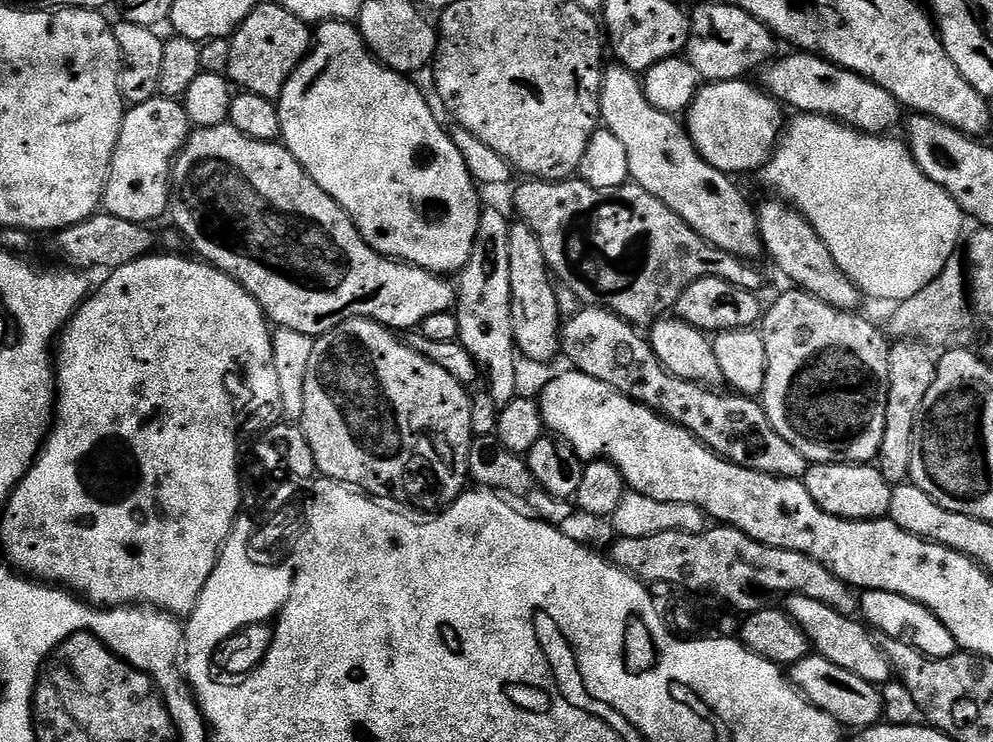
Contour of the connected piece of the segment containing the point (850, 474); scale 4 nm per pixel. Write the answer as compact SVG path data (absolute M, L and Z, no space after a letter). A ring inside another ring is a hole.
M813 464L808 473L804 475L806 490L810 490L810 498L818 502L826 514L834 514L843 520L882 520L888 516L890 510L890 498L893 485L886 482L886 478L880 473L879 467L867 464Z

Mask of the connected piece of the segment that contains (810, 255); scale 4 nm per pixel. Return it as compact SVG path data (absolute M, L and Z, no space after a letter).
M768 198L764 205L759 205L760 237L764 243L767 259L776 263L776 268L788 280L793 280L795 287L808 292L814 298L826 302L826 306L834 306L843 312L856 312L859 309L862 293L854 281L845 274L838 262L834 262L834 254L826 250L826 242L818 238L804 215L791 204L779 199Z

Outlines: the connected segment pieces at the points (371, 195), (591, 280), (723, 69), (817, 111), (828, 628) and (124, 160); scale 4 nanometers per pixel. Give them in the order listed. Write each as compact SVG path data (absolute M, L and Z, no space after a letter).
M327 20L315 29L314 43L308 56L294 70L294 74L290 74L290 78L282 90L278 101L280 135L288 152L294 154L294 158L304 167L306 174L310 174L310 178L314 178L314 182L318 182L318 186L322 186L322 190L326 190L326 194L330 194L330 198L334 198L334 202L338 202L344 207L346 214L362 234L362 238L374 251L388 256L392 260L424 268L428 272L456 274L466 266L466 262L474 250L474 238L478 234L478 222L482 211L480 196L476 193L478 185L472 179L462 154L458 154L458 146L454 146L451 135L446 131L446 128L444 132L439 118L432 113L427 98L408 80L411 79L407 75L390 70L368 51L364 40L360 37L359 27L355 23Z
M528 178L523 181L525 184L517 183L515 185L516 193L512 196L512 204L516 207L516 216L521 221L528 224L530 230L538 238L541 243L542 254L545 255L545 262L548 264L548 270L553 277L561 285L569 287L570 290L577 295L581 305L591 306L593 308L605 308L608 312L613 312L615 316L620 316L628 324L637 330L651 329L657 320L667 317L669 313L675 309L678 298L682 298L682 294L686 290L686 286L690 286L694 282L698 282L707 276L714 278L722 278L726 282L730 282L730 286L735 288L744 288L747 292L757 294L763 293L764 276L756 269L755 263L739 260L737 256L731 256L725 252L718 252L711 244L706 243L690 226L686 226L686 222L682 222L682 218L678 218L678 214L674 214L674 210L670 210L661 200L654 198L654 194L650 194L646 190L642 190L634 182L623 184L620 188L614 190L597 190L592 188L587 182L579 178L569 178L566 180L537 180Z
M726 2L700 4L688 17L686 58L704 82L717 84L751 77L752 71L763 69L777 55L776 44L777 37L758 18Z
M796 50L791 54L793 56L781 55L773 59L759 73L759 87L779 100L781 105L796 108L792 110L805 116L828 116L858 132L888 134L893 131L891 128L899 122L902 109L890 93L882 90L882 86L815 52Z
M789 595L783 602L783 611L806 634L815 655L826 658L826 662L834 662L834 666L842 666L842 670L850 670L850 674L858 674L858 678L877 686L883 686L893 679L894 673L884 654L884 648L876 645L877 637L867 623L844 616L837 607L806 595Z
M162 95L150 102L133 104L124 113L118 146L114 150L102 208L107 215L126 218L126 222L151 225L170 208L172 164L190 135L190 121L179 99Z

